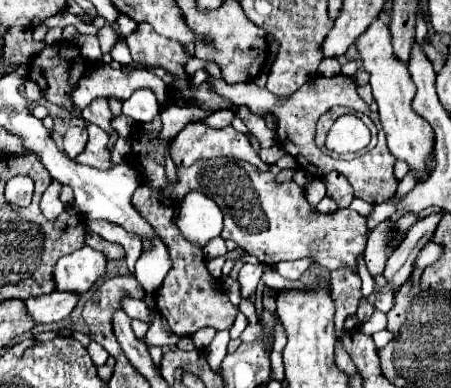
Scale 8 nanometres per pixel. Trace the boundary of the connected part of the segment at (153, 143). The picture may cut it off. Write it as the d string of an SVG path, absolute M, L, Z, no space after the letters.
M155 116L151 122L141 124L135 136L135 166L143 176L143 184L147 188L155 188L167 196L173 204L179 204L183 196L191 190L207 192L219 208L223 208L223 232L225 240L237 242L249 254L257 256L261 264L275 266L273 262L281 260L297 260L311 256L317 264L327 270L337 268L353 268L357 270L357 254L365 250L367 242L367 224L365 218L353 210L337 210L333 214L317 214L313 206L307 204L301 186L295 182L277 184L271 172L259 172L255 166L233 160L199 160L195 166L177 168L177 180L169 182L165 174L165 152L169 140L159 140L161 132L161 116Z

